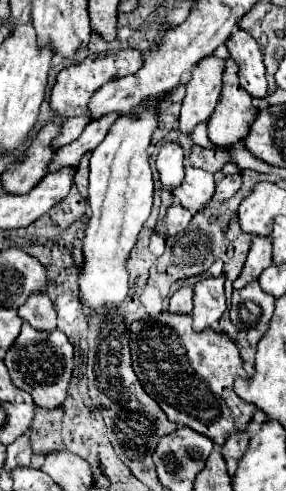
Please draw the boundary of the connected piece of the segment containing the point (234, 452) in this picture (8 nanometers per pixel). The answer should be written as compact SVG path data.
M234 432L234 434L230 434L230 438L224 442L222 454L224 454L224 458L226 458L226 464L228 464L228 472L230 472L230 474L236 472L236 462L240 460L240 454L244 454L244 450L248 448L248 442L250 442L248 432Z

